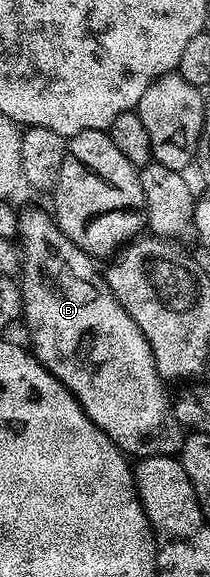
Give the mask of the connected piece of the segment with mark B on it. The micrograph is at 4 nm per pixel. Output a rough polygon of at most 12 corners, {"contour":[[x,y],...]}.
{"contour":[[48,210],[18,212],[30,352],[124,454],[185,430],[141,327]]}

